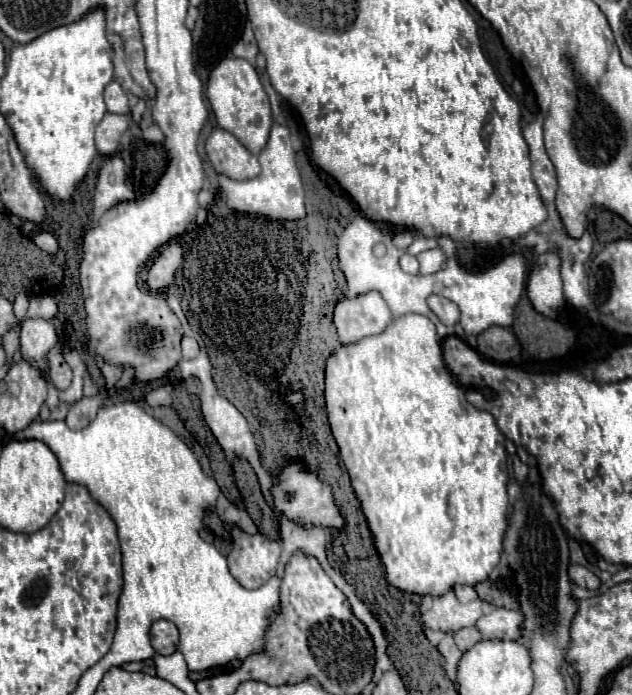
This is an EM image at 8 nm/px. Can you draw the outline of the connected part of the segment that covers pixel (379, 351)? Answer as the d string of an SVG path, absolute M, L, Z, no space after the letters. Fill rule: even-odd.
M405 314L395 318L379 336L367 336L355 344L341 344L329 358L325 368L324 397L326 413L331 432L337 440L341 460L345 462L345 468L351 476L351 486L361 500L363 514L367 516L369 528L375 536L377 552L385 564L387 580L405 592L415 594L431 594L441 596L445 594L453 584L467 584L475 586L477 582L483 582L489 572L499 564L501 552L503 552L503 538L507 532L511 508L509 508L509 496L507 496L507 454L505 454L505 436L499 432L493 416L489 412L477 410L471 406L465 398L465 390L459 388L457 380L451 376L451 372L445 368L443 362L443 350L441 340L437 336L435 324L421 314Z

